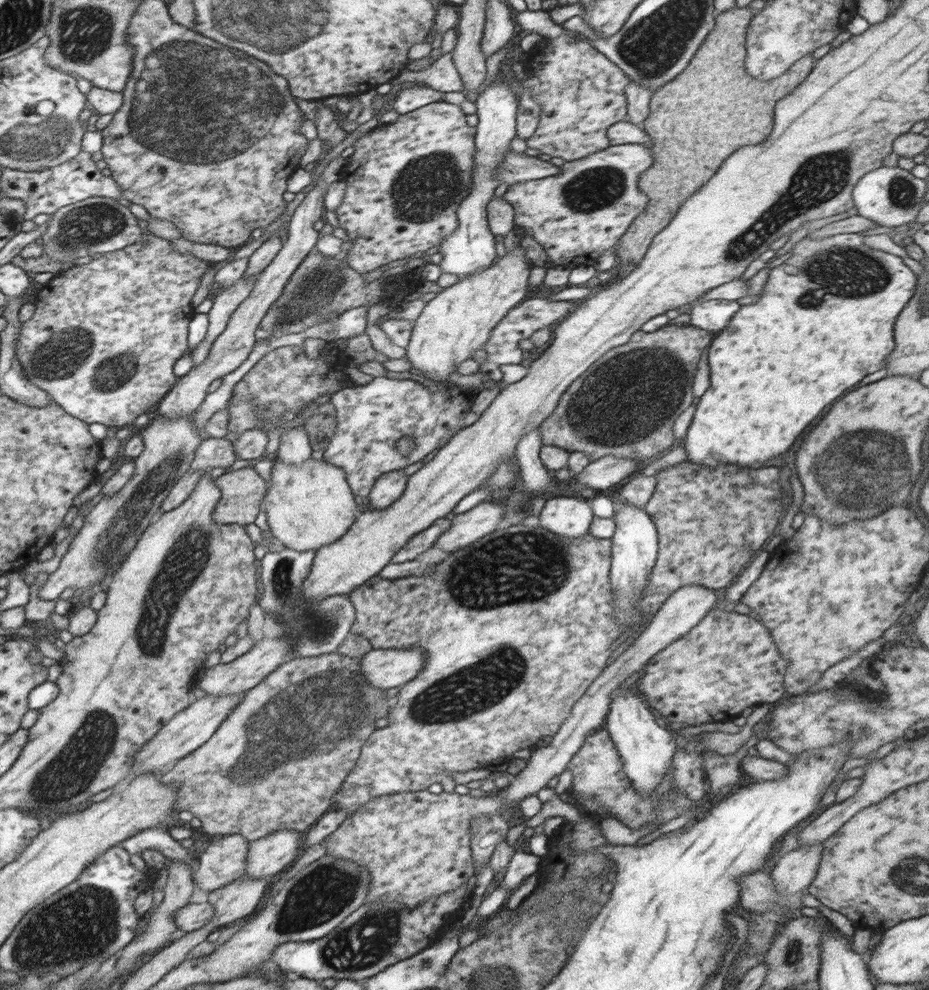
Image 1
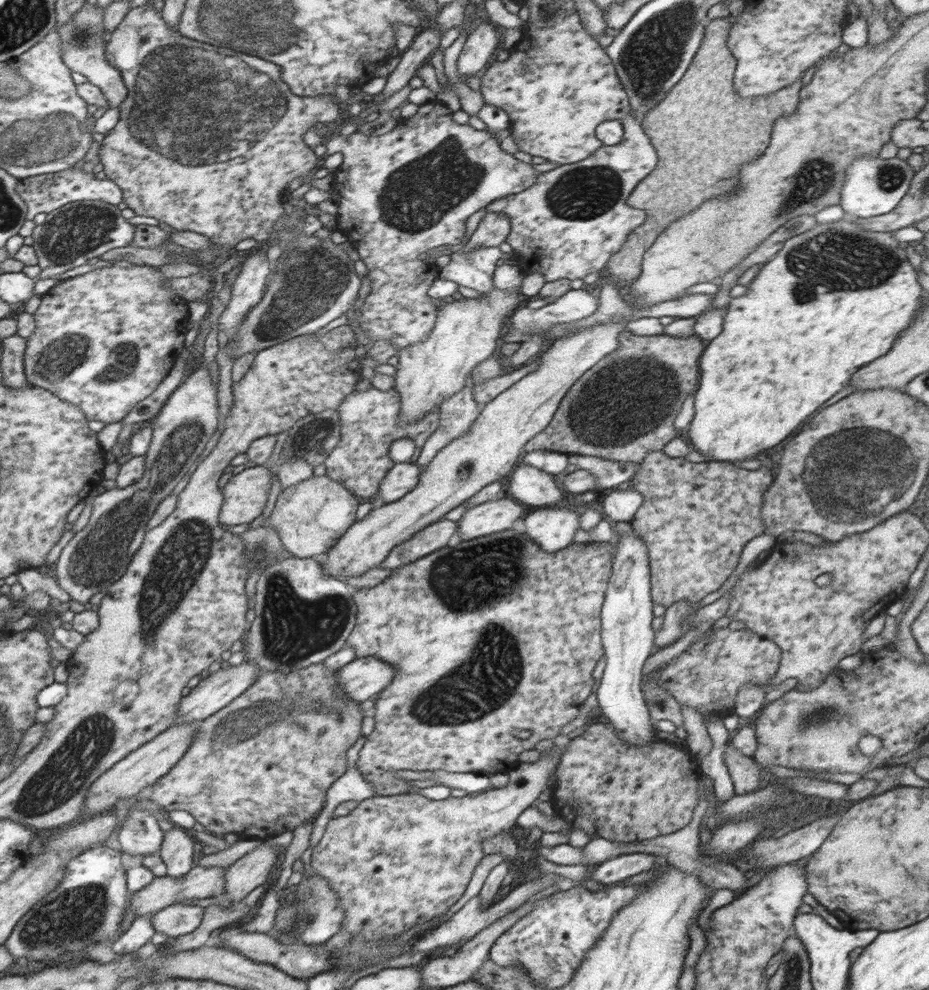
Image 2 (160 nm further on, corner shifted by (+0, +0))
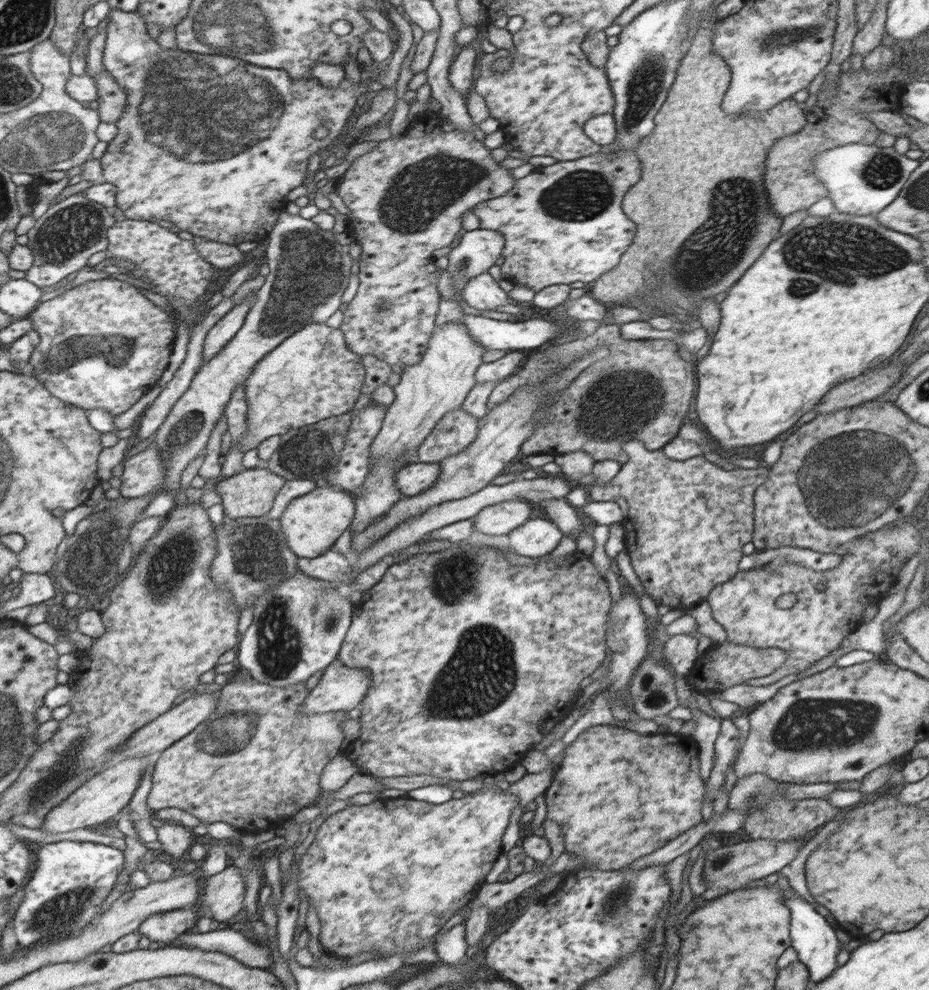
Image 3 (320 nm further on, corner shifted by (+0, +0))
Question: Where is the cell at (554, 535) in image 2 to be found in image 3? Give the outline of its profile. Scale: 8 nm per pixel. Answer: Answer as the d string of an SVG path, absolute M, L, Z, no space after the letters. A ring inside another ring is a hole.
M528 519L508 534L506 549L533 559L548 555L562 540L562 531L552 521Z

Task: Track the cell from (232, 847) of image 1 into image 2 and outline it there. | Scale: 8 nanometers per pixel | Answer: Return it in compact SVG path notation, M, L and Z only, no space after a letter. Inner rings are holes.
M200 865L190 869L182 880L176 880L170 876L156 877L148 887L132 892L130 898L130 911L136 913L136 917L144 915L154 915L165 907L181 903L192 902L194 899L202 900L206 898L222 897L226 888L226 868L220 866L200 867Z

